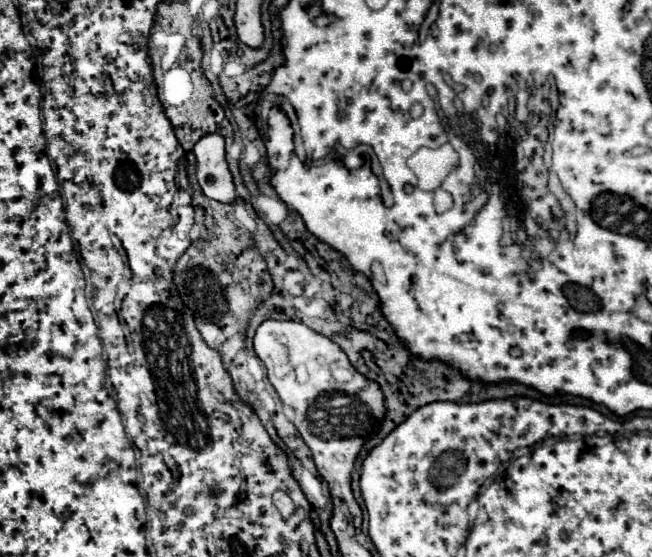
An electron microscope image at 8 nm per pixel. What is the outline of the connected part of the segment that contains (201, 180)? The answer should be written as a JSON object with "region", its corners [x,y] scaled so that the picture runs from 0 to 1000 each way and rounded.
{"region":[[[316,242],[301,264],[301,320],[311,346],[322,357],[337,364],[362,361],[362,336],[356,311],[347,293],[344,246],[340,242]]]}

